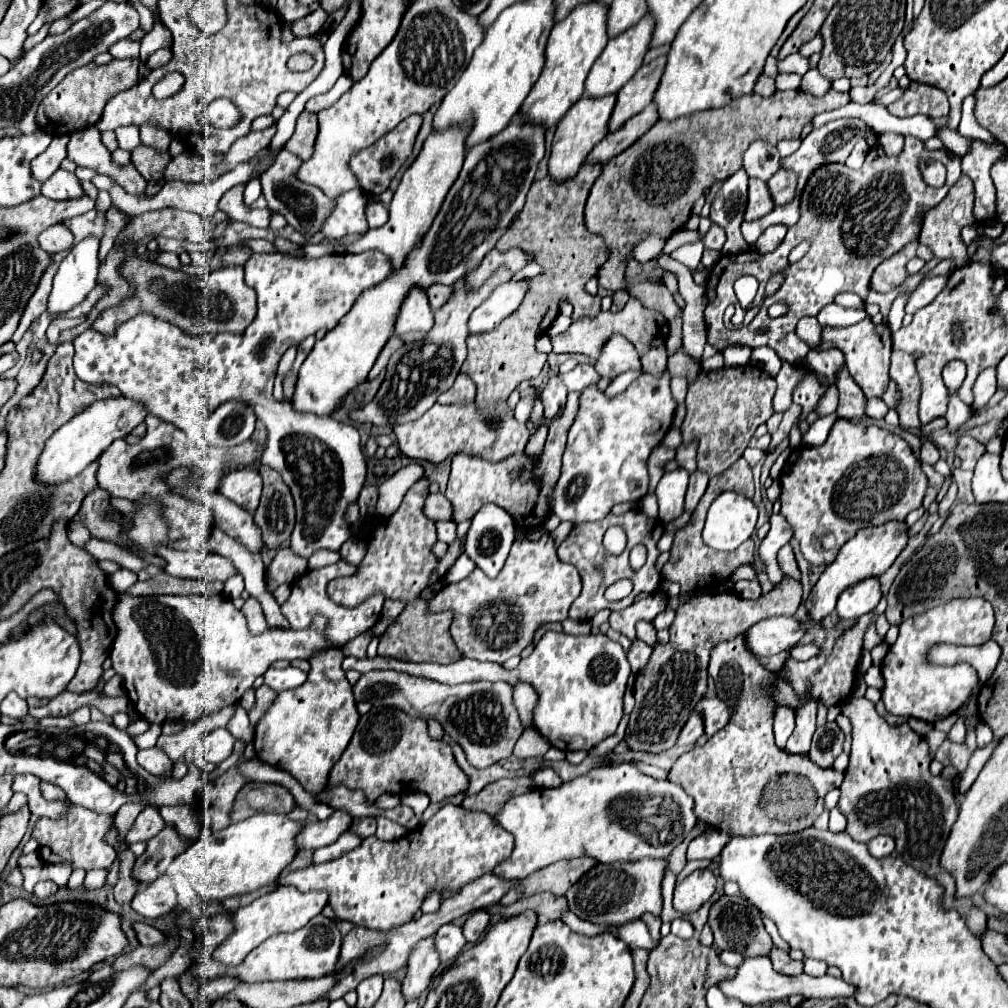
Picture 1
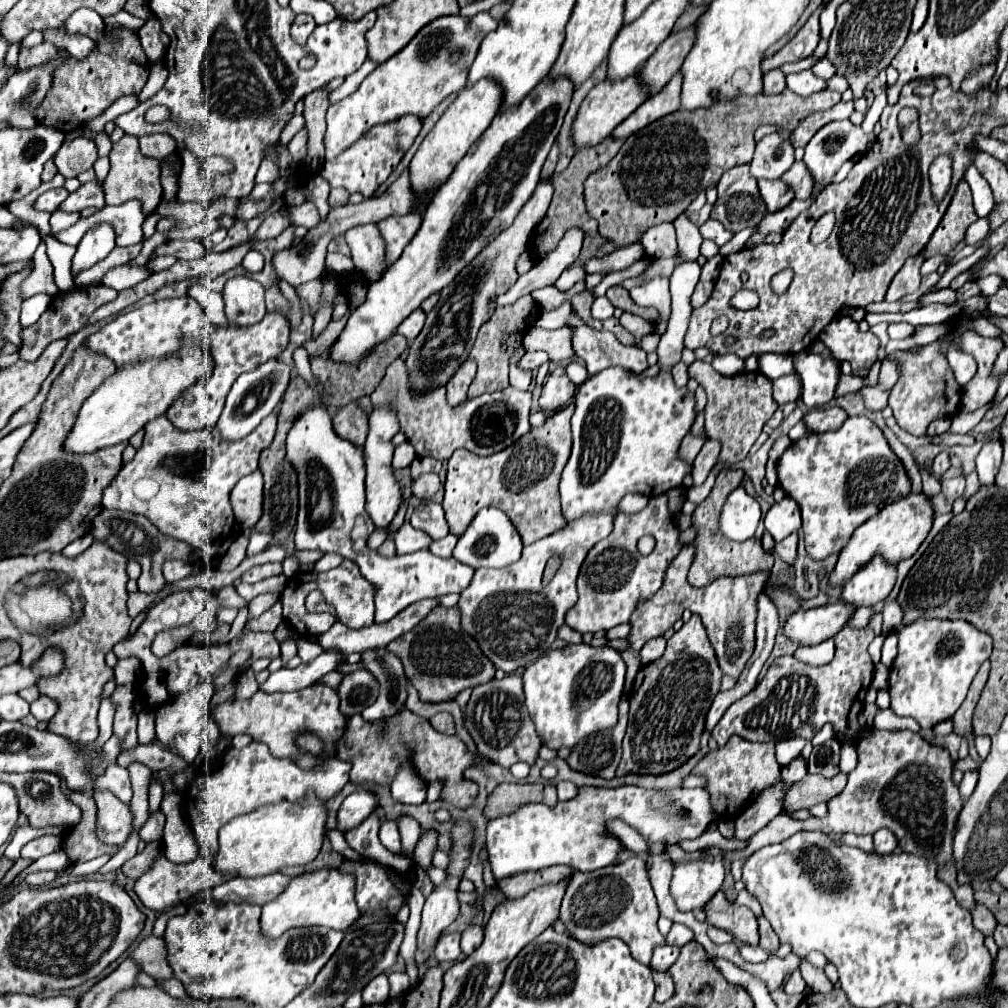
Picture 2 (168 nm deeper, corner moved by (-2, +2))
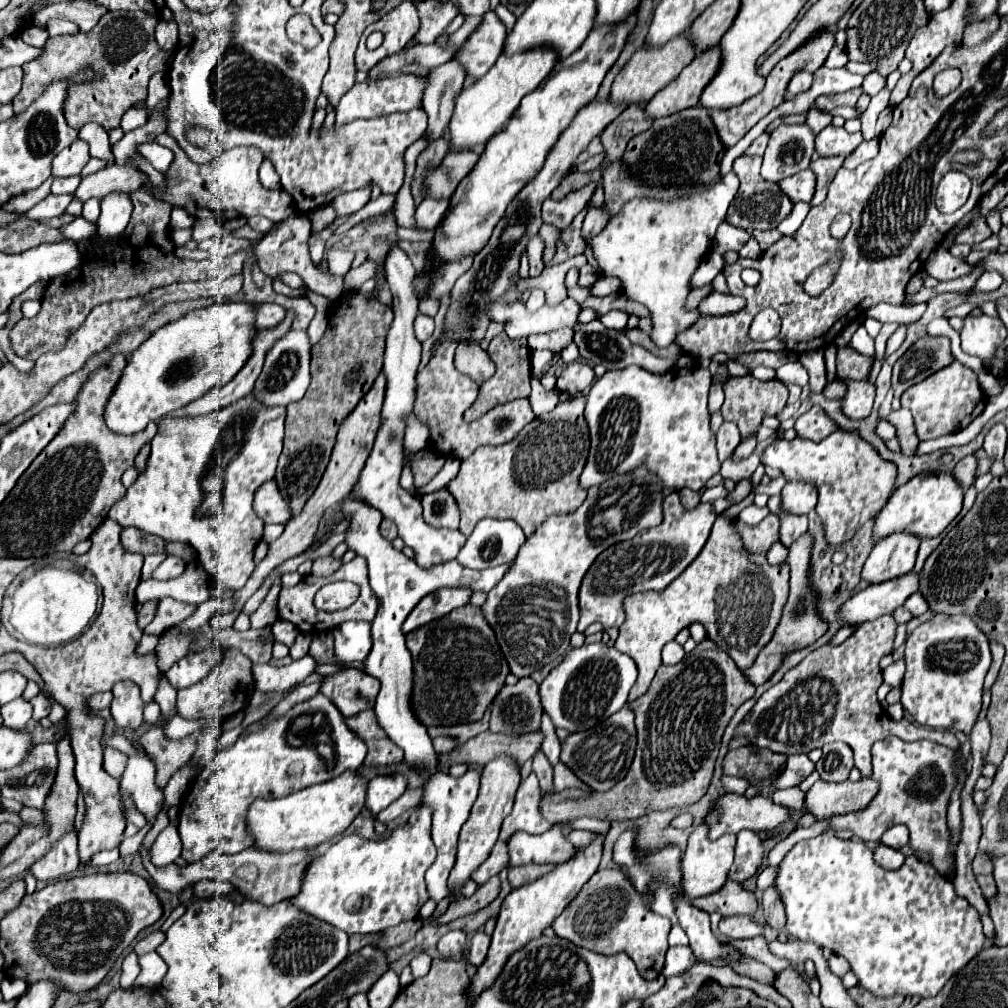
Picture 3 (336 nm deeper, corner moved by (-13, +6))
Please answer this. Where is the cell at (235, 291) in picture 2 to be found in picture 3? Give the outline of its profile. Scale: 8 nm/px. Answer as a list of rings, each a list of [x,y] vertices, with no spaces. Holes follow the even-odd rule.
[[[260,304],[258,306],[258,314],[256,314],[256,326],[258,328],[274,328],[278,326],[286,316],[286,310],[278,304]]]

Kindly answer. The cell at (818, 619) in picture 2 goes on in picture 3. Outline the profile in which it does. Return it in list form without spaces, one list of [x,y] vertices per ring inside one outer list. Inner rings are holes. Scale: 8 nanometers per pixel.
[[[914,570],[900,578],[868,586],[866,590],[854,594],[842,606],[844,620],[846,624],[862,624],[866,620],[890,614],[898,606],[902,606],[908,600],[908,596],[912,596],[918,588],[920,588],[920,574]]]

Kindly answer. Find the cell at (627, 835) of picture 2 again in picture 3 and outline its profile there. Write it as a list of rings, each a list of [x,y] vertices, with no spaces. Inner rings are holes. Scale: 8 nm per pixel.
[[[680,896],[676,900],[676,912],[678,912],[678,924],[684,928],[684,932],[690,938],[690,948],[694,950],[696,960],[714,960],[724,956],[730,956],[730,960],[738,958],[734,946],[722,946],[716,940],[716,936],[710,930],[708,914],[690,906],[686,896]]]

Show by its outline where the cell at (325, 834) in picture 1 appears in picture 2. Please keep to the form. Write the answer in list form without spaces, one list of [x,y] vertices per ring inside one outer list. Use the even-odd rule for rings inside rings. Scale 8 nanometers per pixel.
[[[369,790],[353,792],[345,798],[337,812],[337,830],[347,832],[357,828],[375,810],[375,796]]]

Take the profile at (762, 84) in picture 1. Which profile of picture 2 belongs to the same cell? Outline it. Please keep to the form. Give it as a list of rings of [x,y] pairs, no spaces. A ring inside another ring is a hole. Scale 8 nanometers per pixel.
[[[769,70],[763,76],[763,92],[765,94],[779,94],[785,90],[785,74],[781,70]]]

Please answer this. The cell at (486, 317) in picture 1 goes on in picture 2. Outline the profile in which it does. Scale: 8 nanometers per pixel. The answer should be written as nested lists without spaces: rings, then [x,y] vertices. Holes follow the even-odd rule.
[[[571,228],[561,238],[559,246],[547,258],[543,258],[541,262],[537,262],[529,272],[521,274],[517,278],[517,282],[505,294],[495,296],[493,298],[493,304],[495,306],[509,306],[509,304],[517,302],[521,296],[531,294],[537,288],[543,288],[543,286],[553,284],[561,276],[561,272],[565,268],[569,268],[577,260],[579,250],[581,250],[581,244],[583,244],[583,236],[585,234],[581,230]]]

